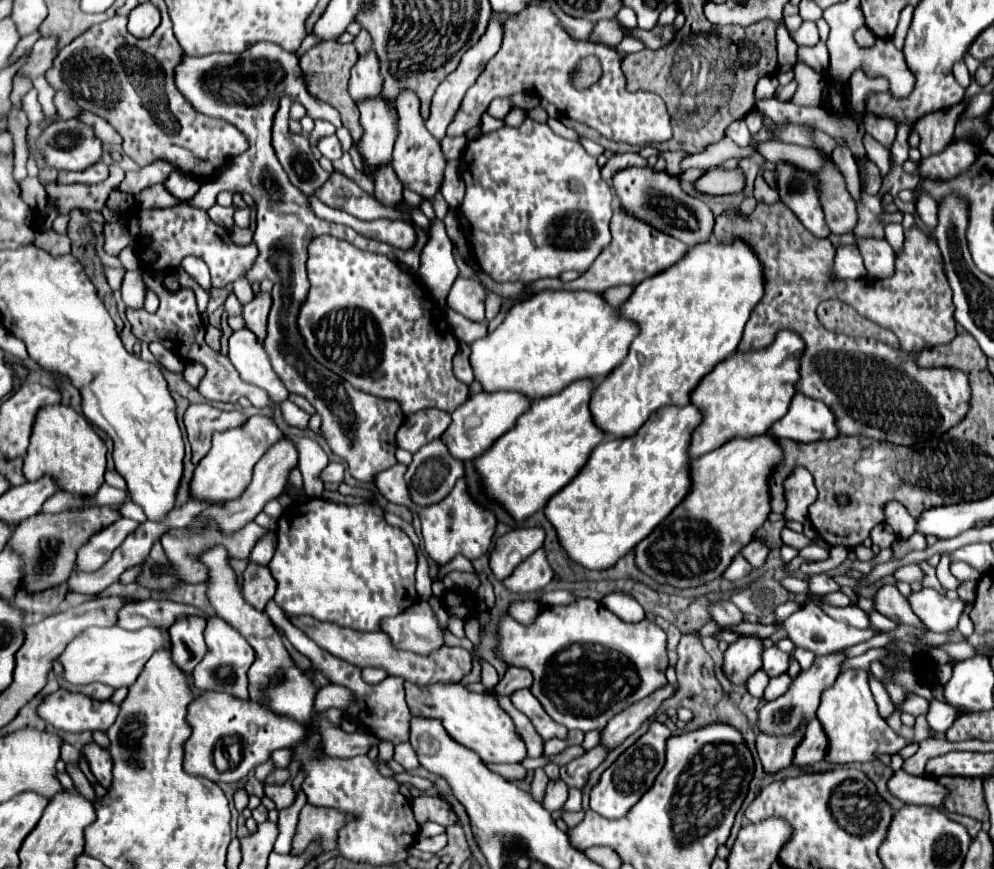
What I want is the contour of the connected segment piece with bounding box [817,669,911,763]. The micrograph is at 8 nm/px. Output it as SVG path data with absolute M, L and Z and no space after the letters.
M845 669L837 681L825 689L821 695L821 705L817 709L825 733L829 735L829 755L825 757L831 763L855 763L855 761L873 761L877 753L893 755L911 741L899 737L879 715L875 699L869 689L869 671L865 669Z

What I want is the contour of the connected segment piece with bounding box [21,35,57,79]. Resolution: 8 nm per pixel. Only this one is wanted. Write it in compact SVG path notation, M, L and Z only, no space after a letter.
M55 35L41 37L33 45L33 53L27 59L27 63L21 67L21 73L31 77L31 79L35 79L37 75L45 73L53 65L55 57L57 57L57 37Z

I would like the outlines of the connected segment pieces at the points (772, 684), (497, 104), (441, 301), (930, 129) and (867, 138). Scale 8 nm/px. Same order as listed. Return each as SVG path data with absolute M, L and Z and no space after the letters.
M779 675L779 677L773 677L773 679L769 681L769 685L767 685L767 689L765 689L763 699L765 699L765 701L773 701L773 699L781 697L781 695L789 689L789 683L791 683L789 675Z
M493 99L487 111L489 111L495 119L503 119L511 109L513 109L511 99Z
M443 221L431 223L431 237L421 251L421 267L417 271L419 283L431 293L439 307L445 307L445 295L457 279L459 269L453 257L453 243L445 233Z
M962 101L953 105L953 107L949 107L949 109L941 109L937 113L925 115L915 123L913 129L921 137L921 145L919 145L921 159L935 155L949 145L949 141L953 139L955 121L957 121L957 117L959 117L959 113L963 111L965 105L965 102Z
M865 133L863 136L863 145L870 160L872 160L880 169L882 178L890 171L889 157L890 150L881 145L871 135Z

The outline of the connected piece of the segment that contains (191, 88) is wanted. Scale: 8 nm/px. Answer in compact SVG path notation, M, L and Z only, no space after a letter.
M267 41L255 43L253 47L237 55L229 53L213 53L205 57L183 55L181 63L175 67L175 85L197 113L217 117L235 125L249 141L249 149L229 162L229 171L225 171L225 175L219 175L209 183L203 183L195 199L187 203L197 203L197 207L209 209L215 205L215 197L221 191L245 191L253 197L257 207L257 227L253 243L257 245L259 255L255 257L253 267L247 271L247 279L249 281L271 279L275 283L273 307L269 313L267 337L263 347L285 387L291 393L305 397L321 415L323 419L321 429L331 451L343 461L347 461L349 471L357 481L369 483L379 471L385 471L397 463L395 433L397 427L401 427L401 423L405 421L405 415L401 415L401 407L397 407L397 403L377 399L375 395L369 393L361 393L339 375L333 375L331 371L321 367L321 363L317 363L305 347L305 339L297 329L297 315L309 293L305 263L307 263L307 247L313 237L335 235L337 239L349 239L349 243L353 243L355 247L389 255L389 259L393 261L395 261L395 247L389 247L383 241L367 239L361 233L353 231L351 227L317 219L317 215L311 209L309 197L289 181L277 155L273 155L273 147L269 143L269 131L281 95L289 95L293 101L301 103L311 119L325 119L335 127L341 127L339 113L325 101L313 99L307 93L299 67L299 55Z

